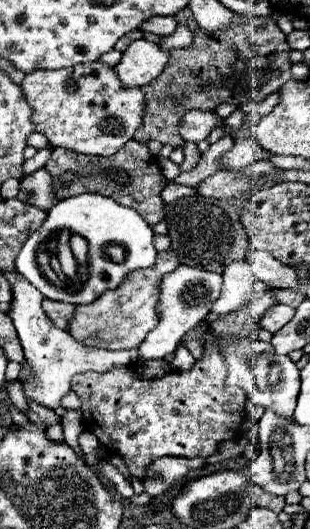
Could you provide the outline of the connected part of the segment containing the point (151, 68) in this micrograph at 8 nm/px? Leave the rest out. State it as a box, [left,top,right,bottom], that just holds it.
[115,40,169,88]

